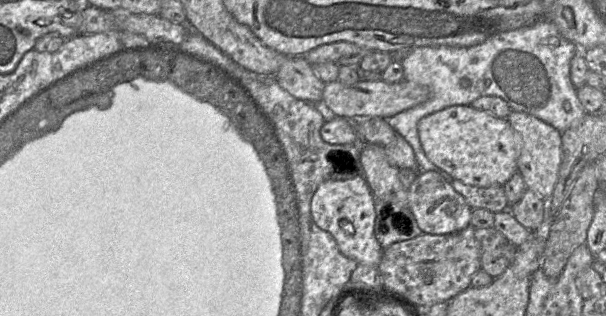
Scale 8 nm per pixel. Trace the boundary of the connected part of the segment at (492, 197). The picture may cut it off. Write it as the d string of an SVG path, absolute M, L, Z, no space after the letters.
M455 179L450 184L472 209L487 209L494 214L509 209L503 186L477 187Z

